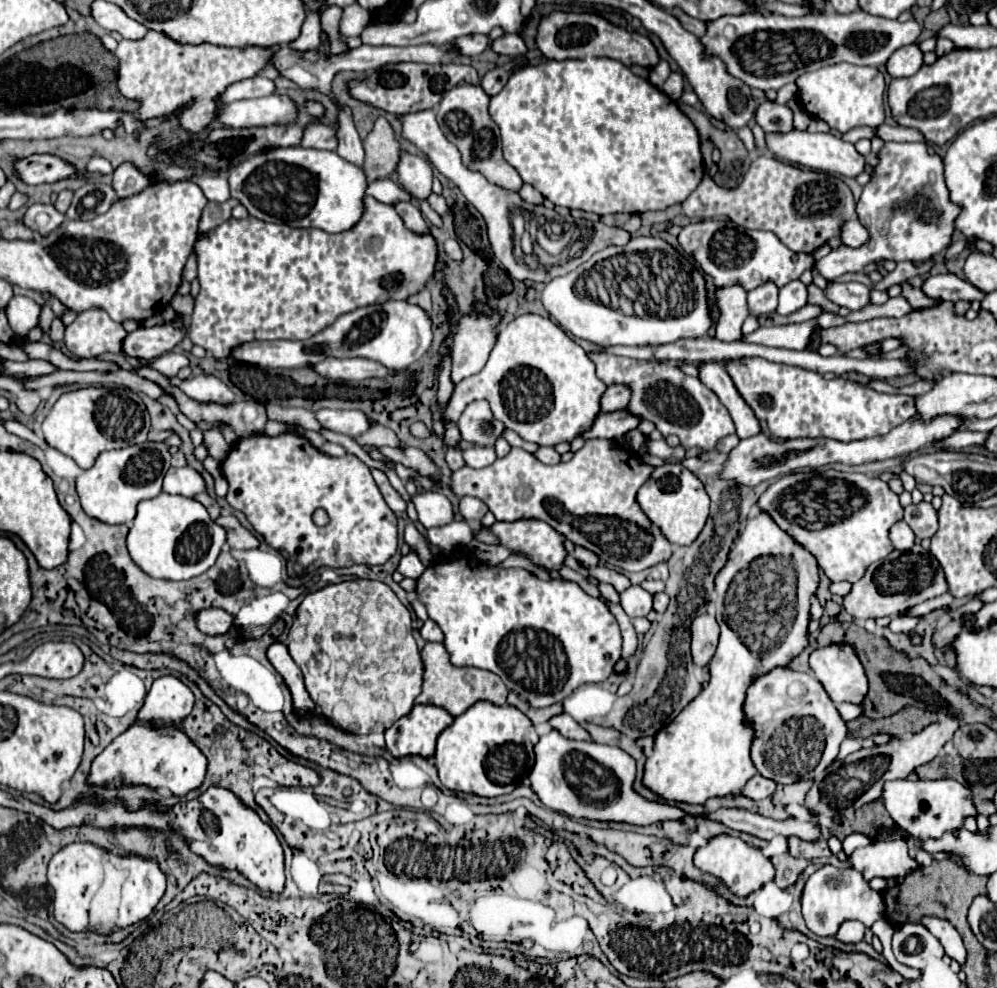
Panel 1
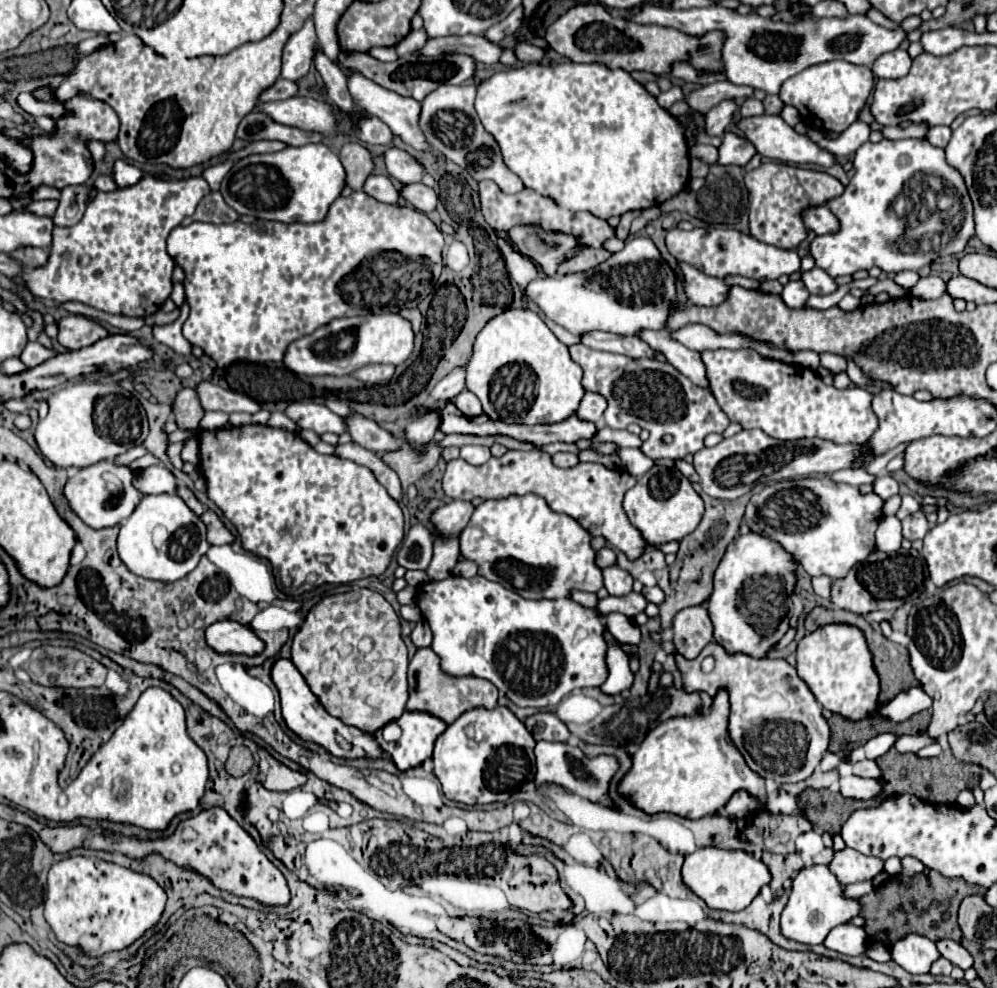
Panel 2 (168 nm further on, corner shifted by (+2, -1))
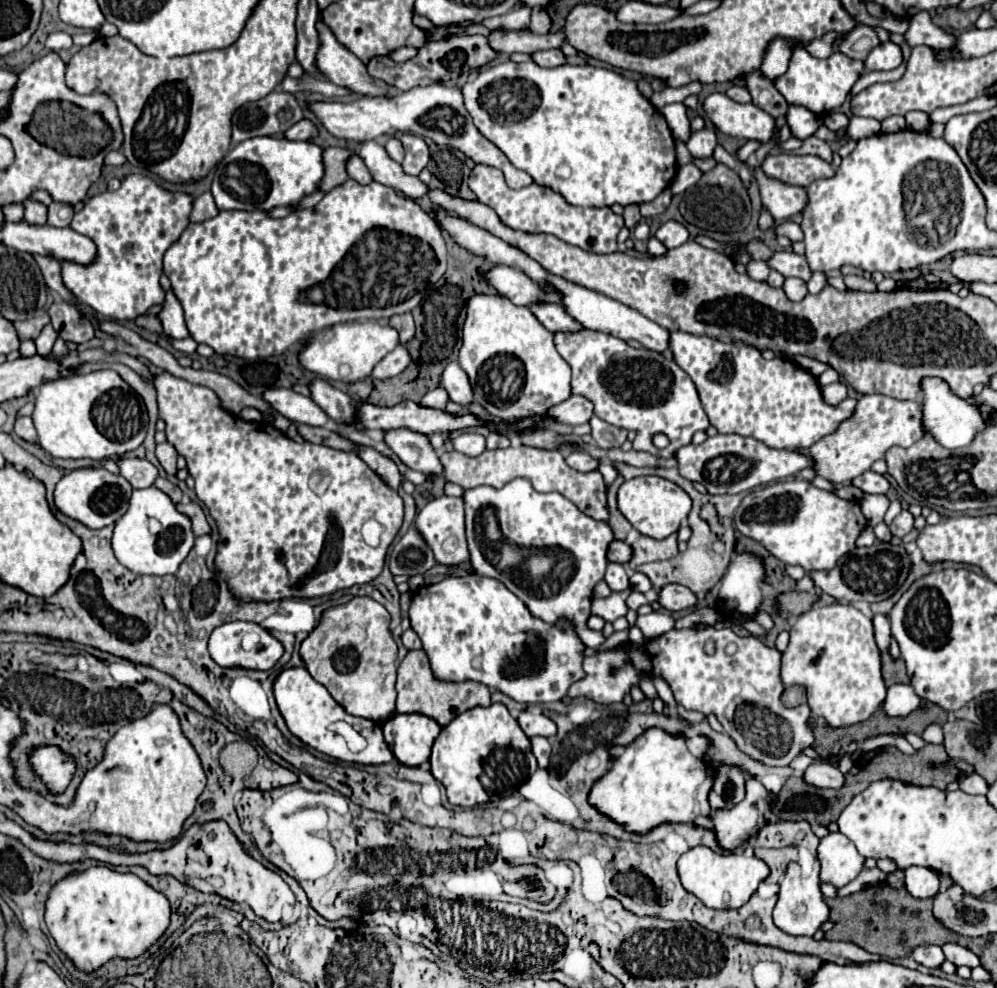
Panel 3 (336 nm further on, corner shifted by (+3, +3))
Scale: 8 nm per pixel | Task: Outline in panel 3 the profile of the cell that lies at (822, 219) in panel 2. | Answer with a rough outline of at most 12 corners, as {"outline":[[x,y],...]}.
{"outline":[[756,170],[762,204],[778,224],[802,214],[808,194]]}

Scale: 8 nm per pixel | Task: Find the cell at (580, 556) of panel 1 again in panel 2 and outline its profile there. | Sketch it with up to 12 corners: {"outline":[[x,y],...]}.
{"outline":[[601,548],[597,552],[597,566],[607,568],[617,560],[613,548]]}

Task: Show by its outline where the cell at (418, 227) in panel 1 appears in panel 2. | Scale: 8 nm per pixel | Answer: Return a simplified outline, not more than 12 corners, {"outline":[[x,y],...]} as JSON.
{"outline":[[371,174],[363,192],[397,204],[399,192],[387,176]]}

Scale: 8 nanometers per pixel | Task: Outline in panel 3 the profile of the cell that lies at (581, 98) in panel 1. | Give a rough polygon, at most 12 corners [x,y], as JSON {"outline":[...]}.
{"outline":[[500,62],[476,128],[568,204],[652,202],[666,118],[600,66]]}

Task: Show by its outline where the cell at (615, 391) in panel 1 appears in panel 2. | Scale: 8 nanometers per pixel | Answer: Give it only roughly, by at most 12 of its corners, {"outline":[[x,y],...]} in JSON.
{"outline":[[585,392],[575,416],[597,422],[605,412],[601,394]]}

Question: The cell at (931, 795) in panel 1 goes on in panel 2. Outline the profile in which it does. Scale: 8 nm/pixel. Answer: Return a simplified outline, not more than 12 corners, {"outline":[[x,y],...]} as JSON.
{"outline":[[839,776],[845,798],[869,800],[881,792],[877,780]]}

